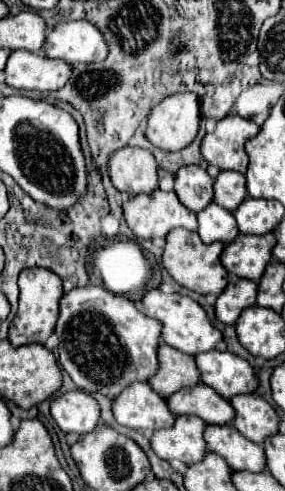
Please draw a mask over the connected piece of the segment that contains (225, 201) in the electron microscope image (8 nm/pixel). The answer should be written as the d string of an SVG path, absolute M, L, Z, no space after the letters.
M221 171L215 179L213 201L229 211L235 211L247 197L245 175L239 171Z

